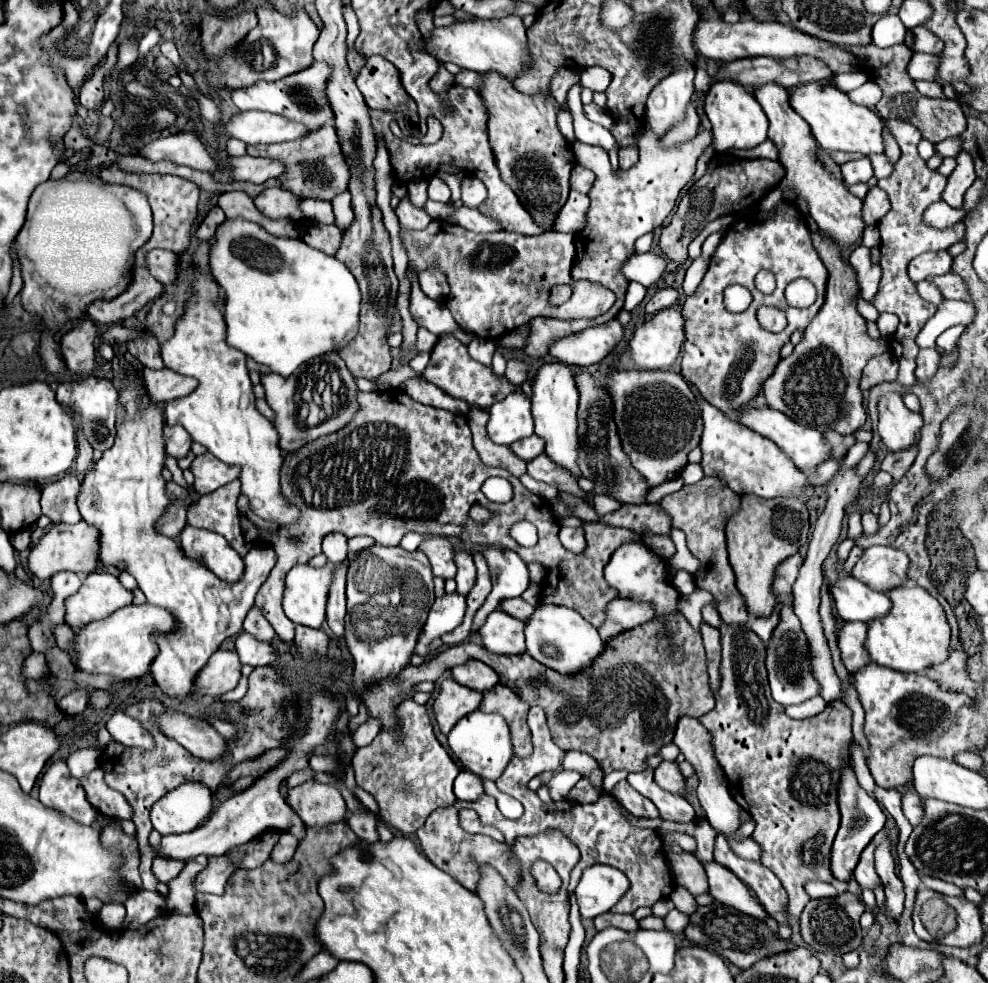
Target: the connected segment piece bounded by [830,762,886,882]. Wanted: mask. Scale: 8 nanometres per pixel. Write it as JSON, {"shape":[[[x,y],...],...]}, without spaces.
{"shape":[[[846,762],[846,766],[844,766],[844,776],[840,780],[840,792],[838,792],[838,804],[840,804],[842,820],[840,820],[840,830],[834,838],[832,852],[830,852],[830,870],[832,870],[834,880],[848,882],[852,878],[852,870],[856,866],[856,860],[860,858],[860,852],[882,830],[882,826],[886,822],[886,816],[884,816],[882,808],[878,806],[878,802],[874,800],[874,796],[864,792],[858,786],[850,762]]]}

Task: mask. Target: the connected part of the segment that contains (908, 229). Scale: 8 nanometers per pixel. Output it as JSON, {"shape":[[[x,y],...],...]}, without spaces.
{"shape":[[[890,120],[888,126],[902,150],[902,156],[896,162],[894,172],[888,178],[878,180],[878,186],[888,194],[892,208],[878,224],[880,236],[882,236],[882,242],[880,242],[882,280],[880,280],[880,288],[878,288],[878,294],[874,296],[872,304],[878,312],[892,312],[900,318],[898,330],[890,338],[890,348],[892,348],[892,354],[900,362],[900,372],[898,372],[896,380],[902,386],[912,386],[912,384],[916,384],[916,378],[914,378],[916,354],[918,354],[916,336],[922,330],[922,326],[926,324],[926,320],[936,314],[938,308],[934,304],[924,302],[918,296],[916,284],[908,278],[908,264],[918,254],[924,254],[930,250],[948,250],[952,244],[960,242],[964,238],[964,224],[958,222],[954,228],[948,228],[948,230],[936,230],[936,228],[930,228],[924,224],[922,214],[924,214],[926,206],[930,206],[930,202],[942,199],[946,178],[942,178],[938,172],[930,170],[926,166],[926,162],[920,158],[916,148],[922,140],[922,134],[918,132],[916,126],[906,124],[904,120]]]}

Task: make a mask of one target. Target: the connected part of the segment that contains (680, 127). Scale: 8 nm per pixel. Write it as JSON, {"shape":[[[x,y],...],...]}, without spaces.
{"shape":[[[690,102],[686,108],[686,118],[678,122],[674,128],[670,128],[670,132],[664,136],[664,144],[672,146],[684,140],[692,140],[698,134],[698,126],[700,126],[700,120],[698,120],[695,107]]]}

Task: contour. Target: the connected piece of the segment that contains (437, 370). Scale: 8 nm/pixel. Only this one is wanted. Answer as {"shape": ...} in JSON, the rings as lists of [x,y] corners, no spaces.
{"shape":[[[442,336],[438,338],[438,344],[434,346],[432,354],[430,354],[430,362],[422,374],[428,382],[436,384],[438,388],[442,388],[446,394],[454,396],[454,398],[460,398],[464,402],[468,402],[470,406],[476,406],[476,408],[490,408],[494,402],[498,400],[504,400],[508,394],[512,392],[518,392],[520,386],[512,386],[506,376],[496,376],[492,372],[492,366],[484,366],[480,362],[476,362],[466,346],[456,340],[454,336]]]}

